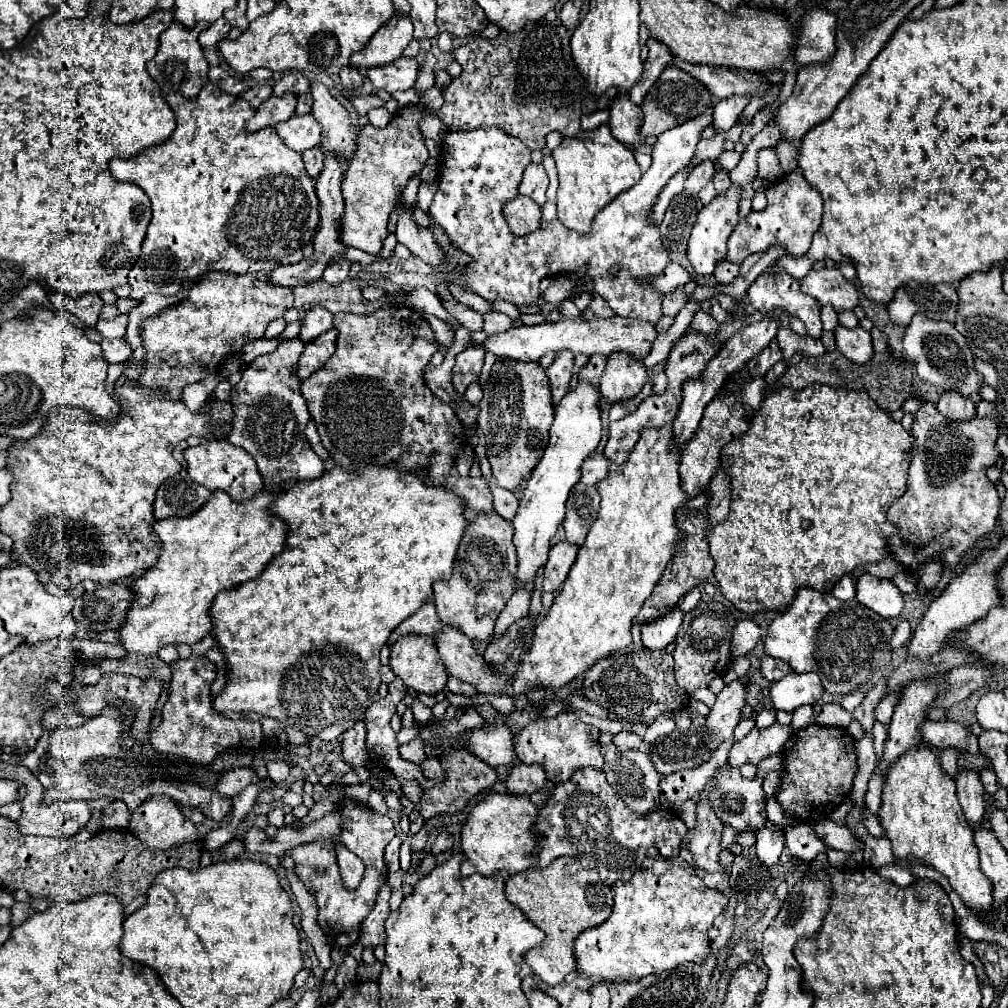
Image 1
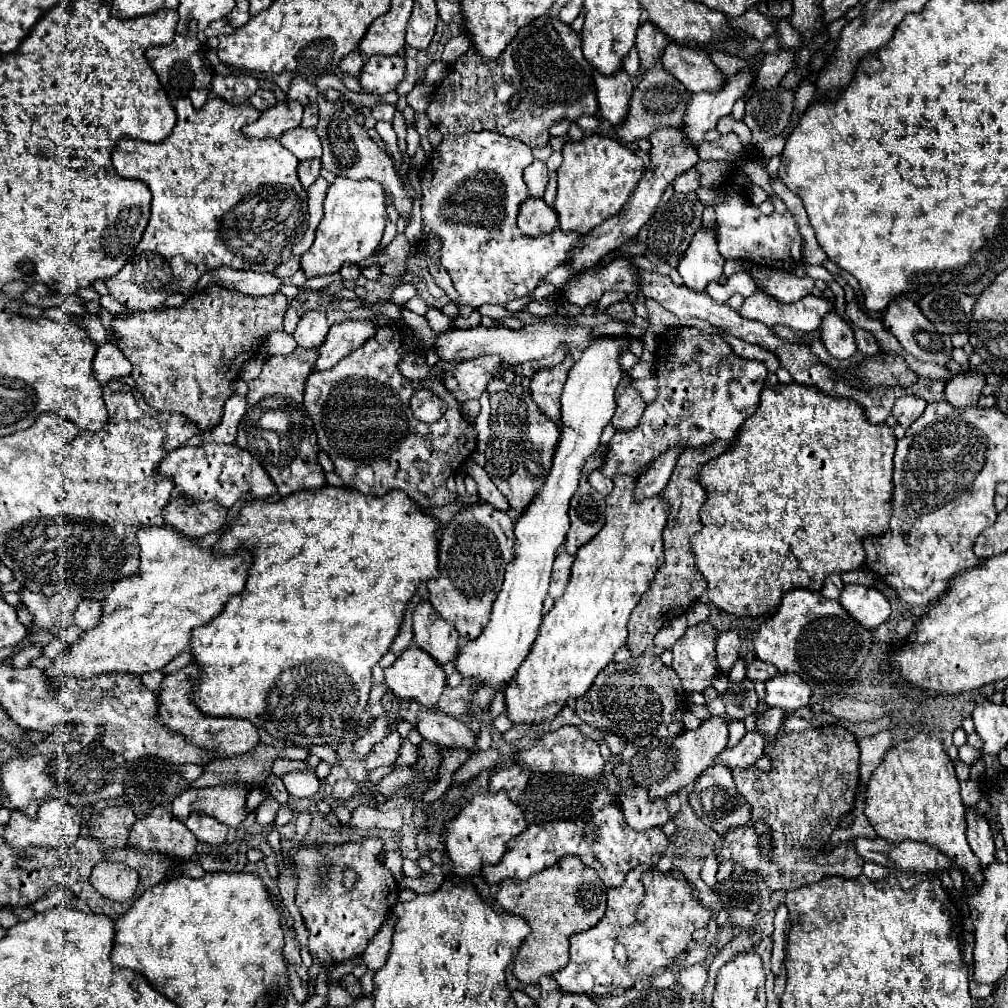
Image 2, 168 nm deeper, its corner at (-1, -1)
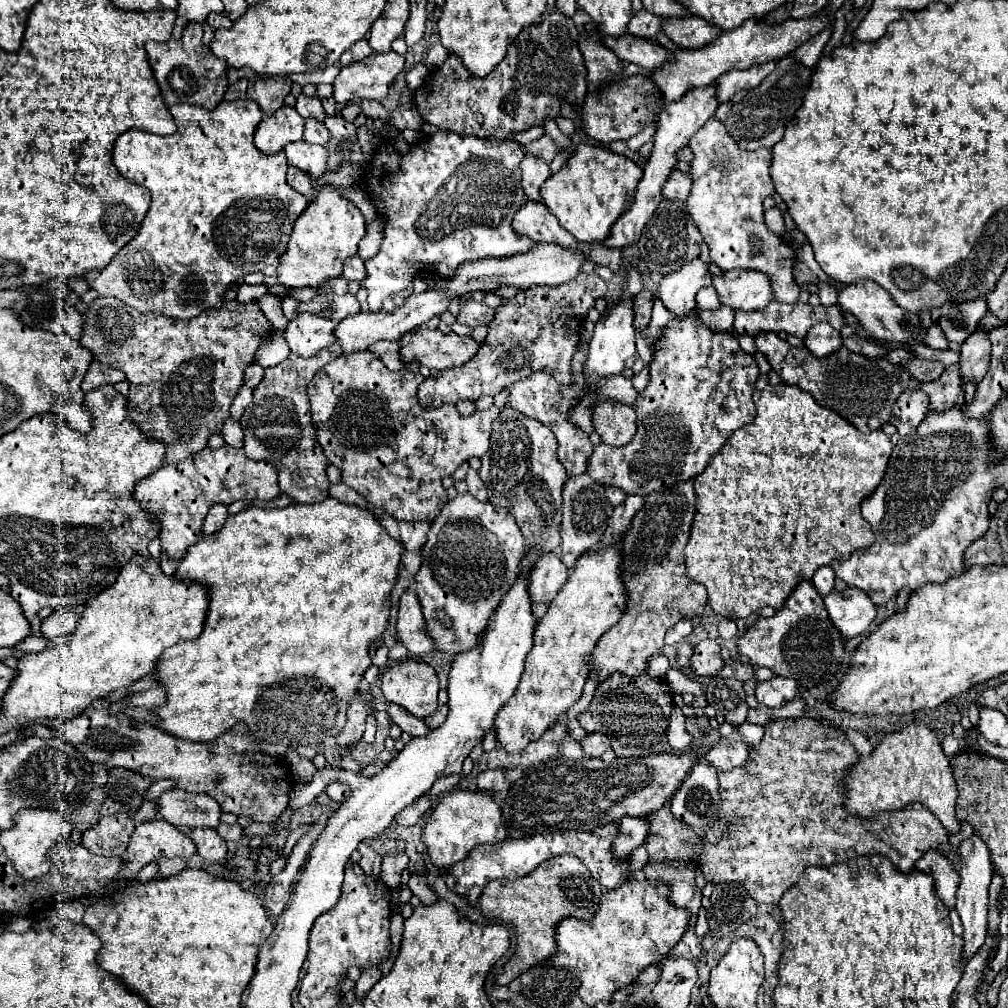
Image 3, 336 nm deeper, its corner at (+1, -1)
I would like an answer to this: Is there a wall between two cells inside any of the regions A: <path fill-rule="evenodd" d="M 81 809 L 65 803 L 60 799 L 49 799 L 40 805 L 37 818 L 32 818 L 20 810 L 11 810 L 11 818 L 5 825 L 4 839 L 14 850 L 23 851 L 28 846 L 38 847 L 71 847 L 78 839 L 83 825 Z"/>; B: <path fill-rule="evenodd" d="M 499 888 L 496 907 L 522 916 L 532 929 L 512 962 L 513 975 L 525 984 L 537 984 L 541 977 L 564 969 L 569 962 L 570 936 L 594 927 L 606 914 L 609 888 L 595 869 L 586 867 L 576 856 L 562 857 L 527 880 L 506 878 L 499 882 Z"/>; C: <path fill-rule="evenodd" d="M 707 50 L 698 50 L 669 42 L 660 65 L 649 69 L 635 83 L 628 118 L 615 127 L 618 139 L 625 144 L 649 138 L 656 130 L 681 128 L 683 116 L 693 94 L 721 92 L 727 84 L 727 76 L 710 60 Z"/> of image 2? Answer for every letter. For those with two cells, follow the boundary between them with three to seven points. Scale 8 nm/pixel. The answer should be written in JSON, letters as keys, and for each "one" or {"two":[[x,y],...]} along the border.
{"A":"one","B":"one","C":{"two":[[660,65],[669,71],[692,94]]}}

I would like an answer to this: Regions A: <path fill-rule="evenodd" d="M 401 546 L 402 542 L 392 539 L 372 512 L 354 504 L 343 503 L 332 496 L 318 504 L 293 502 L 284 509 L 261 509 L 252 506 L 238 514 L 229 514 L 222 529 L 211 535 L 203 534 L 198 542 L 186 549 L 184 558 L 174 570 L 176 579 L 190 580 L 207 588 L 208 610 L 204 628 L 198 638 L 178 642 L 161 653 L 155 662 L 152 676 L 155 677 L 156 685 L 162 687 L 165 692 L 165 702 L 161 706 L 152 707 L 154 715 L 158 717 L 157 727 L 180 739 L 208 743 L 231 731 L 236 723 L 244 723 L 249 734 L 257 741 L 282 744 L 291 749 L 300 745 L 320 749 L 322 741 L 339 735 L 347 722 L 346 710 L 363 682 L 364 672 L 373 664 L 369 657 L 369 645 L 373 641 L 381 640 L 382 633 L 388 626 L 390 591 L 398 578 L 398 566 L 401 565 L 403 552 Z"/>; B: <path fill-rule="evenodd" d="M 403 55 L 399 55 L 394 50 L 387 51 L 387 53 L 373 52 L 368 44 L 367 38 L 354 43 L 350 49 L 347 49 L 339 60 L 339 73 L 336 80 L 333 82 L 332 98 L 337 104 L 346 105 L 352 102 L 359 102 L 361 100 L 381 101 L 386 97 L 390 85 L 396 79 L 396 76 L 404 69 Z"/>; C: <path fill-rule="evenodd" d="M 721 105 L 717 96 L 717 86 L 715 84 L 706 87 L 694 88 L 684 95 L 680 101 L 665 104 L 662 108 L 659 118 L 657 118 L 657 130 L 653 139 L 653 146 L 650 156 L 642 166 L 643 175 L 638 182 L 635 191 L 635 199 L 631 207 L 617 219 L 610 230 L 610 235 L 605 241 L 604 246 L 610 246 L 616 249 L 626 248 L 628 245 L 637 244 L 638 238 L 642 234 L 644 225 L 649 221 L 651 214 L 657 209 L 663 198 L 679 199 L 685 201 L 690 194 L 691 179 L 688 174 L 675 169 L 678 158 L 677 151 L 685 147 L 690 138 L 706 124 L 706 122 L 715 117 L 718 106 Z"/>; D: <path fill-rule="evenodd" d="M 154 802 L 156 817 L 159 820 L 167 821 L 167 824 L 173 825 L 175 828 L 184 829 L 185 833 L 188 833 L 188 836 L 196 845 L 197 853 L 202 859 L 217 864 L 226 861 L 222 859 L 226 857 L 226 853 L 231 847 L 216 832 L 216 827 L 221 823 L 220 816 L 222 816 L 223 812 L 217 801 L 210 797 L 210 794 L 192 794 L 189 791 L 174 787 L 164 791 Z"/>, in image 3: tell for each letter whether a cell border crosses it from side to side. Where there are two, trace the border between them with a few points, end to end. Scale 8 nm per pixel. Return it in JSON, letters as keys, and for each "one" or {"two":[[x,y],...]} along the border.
{"A":"one","B":{"two":[[372,52],[361,60],[340,67]]},"C":{"two":[[674,168],[667,175],[661,187],[661,195],[663,197]]},"D":{"two":[[215,829],[195,827],[187,832]]}}

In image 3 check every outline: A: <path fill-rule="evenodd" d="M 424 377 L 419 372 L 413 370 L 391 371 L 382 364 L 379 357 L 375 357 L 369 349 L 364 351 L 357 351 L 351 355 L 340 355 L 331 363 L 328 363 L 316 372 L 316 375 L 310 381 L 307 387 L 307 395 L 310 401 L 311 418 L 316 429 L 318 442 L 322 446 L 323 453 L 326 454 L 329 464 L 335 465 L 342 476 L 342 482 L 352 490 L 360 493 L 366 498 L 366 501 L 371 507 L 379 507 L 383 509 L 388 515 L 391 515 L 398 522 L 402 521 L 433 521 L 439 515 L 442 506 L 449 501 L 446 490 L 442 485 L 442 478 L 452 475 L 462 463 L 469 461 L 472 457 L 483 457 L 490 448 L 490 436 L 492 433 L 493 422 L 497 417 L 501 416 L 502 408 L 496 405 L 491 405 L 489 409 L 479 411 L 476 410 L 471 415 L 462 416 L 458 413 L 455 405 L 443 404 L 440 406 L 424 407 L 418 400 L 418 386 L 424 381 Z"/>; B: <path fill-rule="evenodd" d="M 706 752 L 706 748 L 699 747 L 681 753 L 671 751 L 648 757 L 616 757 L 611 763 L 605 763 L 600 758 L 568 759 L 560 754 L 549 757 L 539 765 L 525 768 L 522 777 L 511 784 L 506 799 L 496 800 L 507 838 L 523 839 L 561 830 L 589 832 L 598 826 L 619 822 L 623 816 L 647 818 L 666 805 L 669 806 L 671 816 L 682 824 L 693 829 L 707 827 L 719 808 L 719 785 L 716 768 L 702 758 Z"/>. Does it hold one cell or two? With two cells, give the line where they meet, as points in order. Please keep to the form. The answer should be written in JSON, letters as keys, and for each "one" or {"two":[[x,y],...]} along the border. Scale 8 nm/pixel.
{"A":"one","B":{"two":[[701,756],[685,774],[677,789],[668,800],[668,804]]}}

